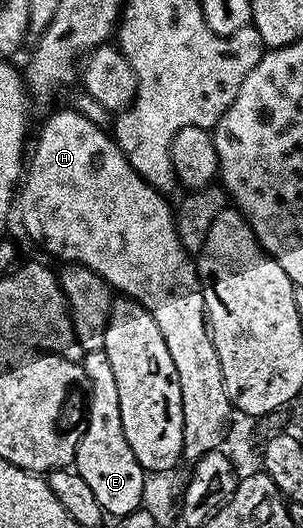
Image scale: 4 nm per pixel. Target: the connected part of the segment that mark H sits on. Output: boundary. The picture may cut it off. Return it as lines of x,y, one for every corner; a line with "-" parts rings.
72,108
57,111
42,124
37,147
34,150
32,147
19,186
21,226
29,233
31,241
38,242
47,253
65,258
63,260
66,263
77,263
93,270
122,295
145,294
143,305
151,312
155,324
159,324
167,352
171,352
171,360
175,360
175,372
179,372
185,425
181,457
186,463
189,461
189,464
193,464
204,454
222,449
222,442
229,430
231,407
223,388
219,356
207,329
205,297
200,285
194,282
197,264
180,242
174,211
171,206
169,210
165,198
162,191
149,186
134,172
124,152
102,127
96,126

